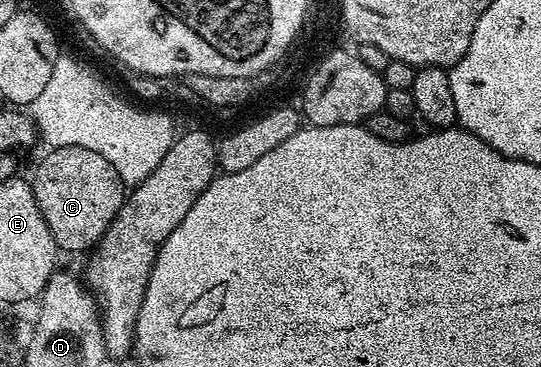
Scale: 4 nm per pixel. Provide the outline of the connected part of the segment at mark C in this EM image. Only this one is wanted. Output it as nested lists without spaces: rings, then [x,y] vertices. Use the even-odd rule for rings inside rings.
[[[57,146],[46,152],[35,170],[35,178],[30,179],[37,208],[41,208],[41,216],[45,216],[45,224],[49,224],[49,232],[60,251],[90,251],[123,207],[123,180],[113,164],[89,148]]]

